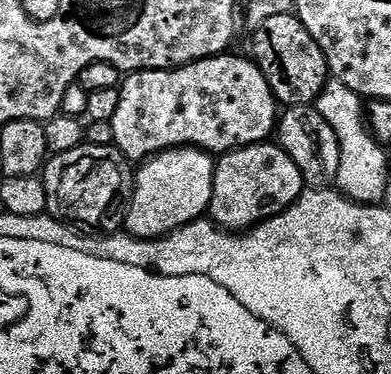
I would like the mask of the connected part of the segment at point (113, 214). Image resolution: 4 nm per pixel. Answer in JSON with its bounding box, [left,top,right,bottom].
[43,142,135,237]

